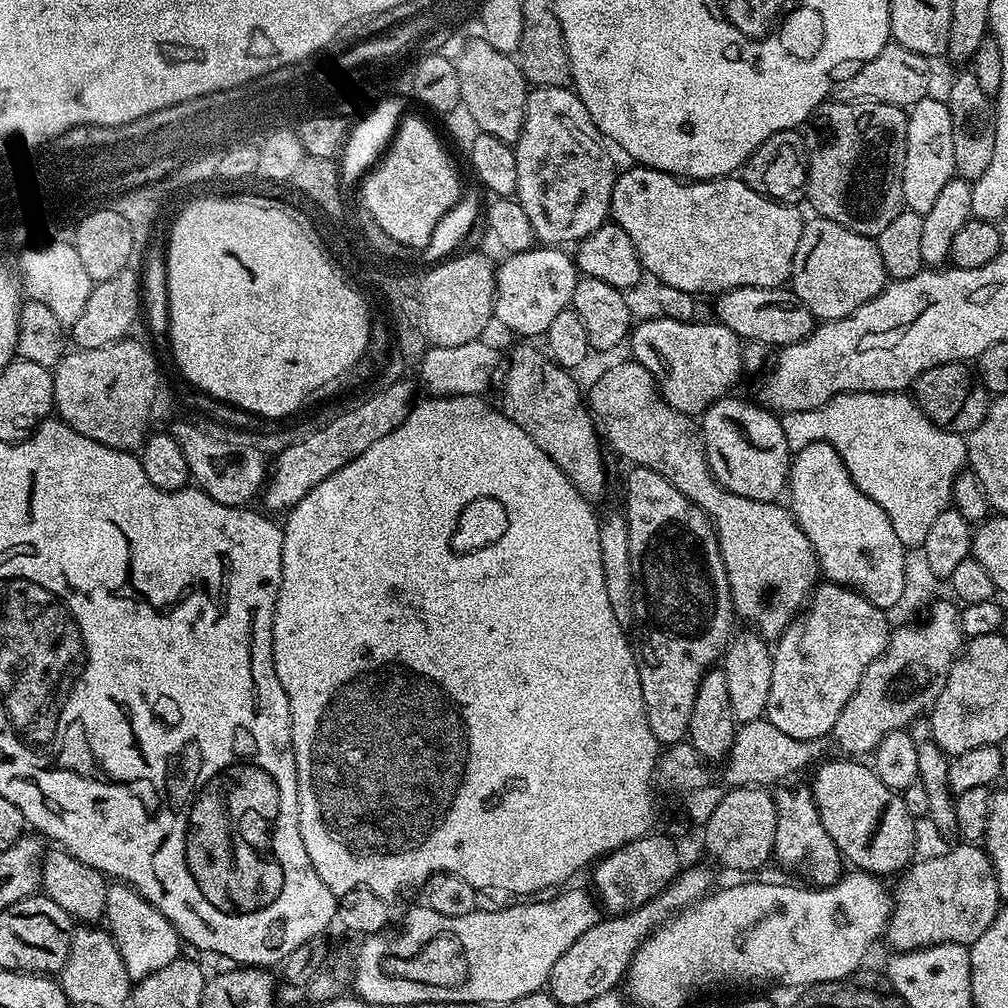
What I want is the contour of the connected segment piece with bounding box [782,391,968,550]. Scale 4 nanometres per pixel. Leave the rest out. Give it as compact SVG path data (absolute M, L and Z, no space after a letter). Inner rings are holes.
M907 391L841 392L821 408L787 413L782 423L789 449L799 450L810 443L829 443L841 456L858 490L886 512L894 532L910 550L923 547L938 514L951 505L953 484L968 463L965 437L937 425Z

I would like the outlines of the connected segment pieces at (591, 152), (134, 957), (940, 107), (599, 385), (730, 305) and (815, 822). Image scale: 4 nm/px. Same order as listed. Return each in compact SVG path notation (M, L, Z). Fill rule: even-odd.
M533 87L529 91L522 130L514 147L518 162L518 186L514 196L522 210L526 210L526 218L530 218L530 226L534 226L534 234L541 245L575 245L606 223L612 210L612 156L604 149L605 141L571 87Z
M112 882L108 885L104 916L107 931L112 933L118 946L118 954L122 954L122 962L126 962L126 974L129 980L139 982L150 974L162 970L162 966L170 966L170 962L181 959L182 941L174 926L146 898L142 898L123 882Z
M925 98L913 104L908 112L908 125L906 126L906 158L902 170L902 194L904 195L904 207L907 211L916 212L919 216L925 216L934 206L934 201L946 186L956 176L954 166L954 134L950 122L950 110L943 99L932 100Z
M625 358L621 364L612 364L596 381L592 384L592 389L587 389L586 403L595 419L598 421L599 427L602 429L603 435L612 443L612 448L620 456L625 456L632 466L639 466L641 468L649 468L658 474L662 474L662 478L666 478L666 482L670 482L678 490L682 490L682 494L686 494L686 498L690 498L690 502L694 502L699 506L703 512L708 515L708 519L712 521L712 528L716 531L716 541L720 547L722 554L722 562L726 566L726 578L730 586L730 594L732 595L732 611L737 617L740 616L745 620L745 625L751 626L755 631L759 632L765 640L772 642L788 629L793 620L799 617L802 609L809 603L810 597L821 579L822 573L820 564L817 560L816 552L812 549L811 540L801 530L799 523L792 516L792 513L783 503L773 502L770 500L755 500L754 498L742 498L738 494L734 494L730 490L726 490L722 485L712 477L712 471L708 468L708 459L704 453L704 437L700 435L700 429L695 419L689 418L683 412L674 410L674 406L670 406L665 402L663 396L658 391L658 385L655 375L650 370L646 370L646 366L637 364L631 358Z
M784 286L732 288L728 292L719 293L715 300L715 319L730 330L734 330L734 334L739 336L741 341L753 340L769 346L797 344L799 340L809 336L814 327L812 311Z
M786 786L777 787L774 792L776 829L774 830L772 854L775 863L780 863L784 868L797 868L802 875L809 876L812 879L809 881L813 885L835 884L837 880L841 879L846 864L834 839L830 838L830 834L826 832L826 827L822 824L819 806L815 804L811 787L782 787Z

